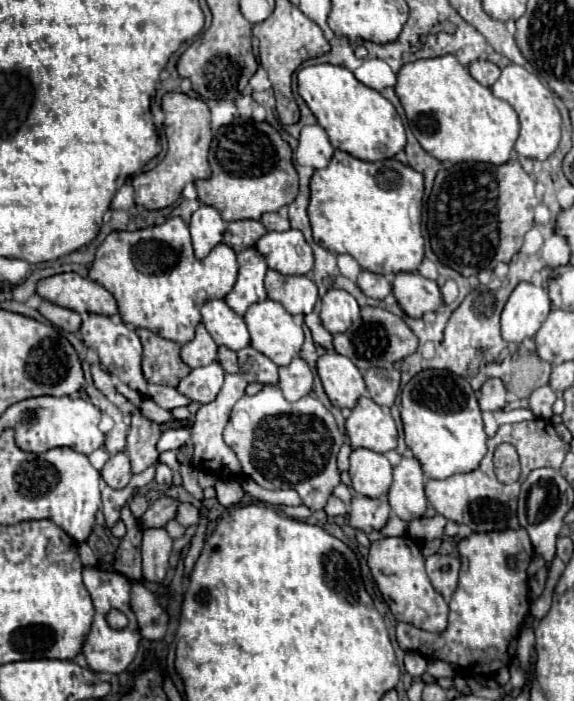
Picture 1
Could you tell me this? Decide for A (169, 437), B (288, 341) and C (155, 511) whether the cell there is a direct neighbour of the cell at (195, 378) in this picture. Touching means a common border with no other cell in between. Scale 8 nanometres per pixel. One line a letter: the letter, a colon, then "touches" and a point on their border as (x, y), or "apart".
A: apart
B: apart
C: apart

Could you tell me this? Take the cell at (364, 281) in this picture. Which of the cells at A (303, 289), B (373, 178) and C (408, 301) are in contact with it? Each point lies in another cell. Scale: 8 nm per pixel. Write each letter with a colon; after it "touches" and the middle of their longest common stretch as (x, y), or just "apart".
A: apart
B: touches (376, 272)
C: touches (391, 285)

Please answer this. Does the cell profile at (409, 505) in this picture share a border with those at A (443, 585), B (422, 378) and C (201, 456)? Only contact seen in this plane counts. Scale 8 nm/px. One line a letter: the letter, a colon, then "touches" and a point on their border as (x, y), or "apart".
A: apart
B: touches (420, 464)
C: apart

